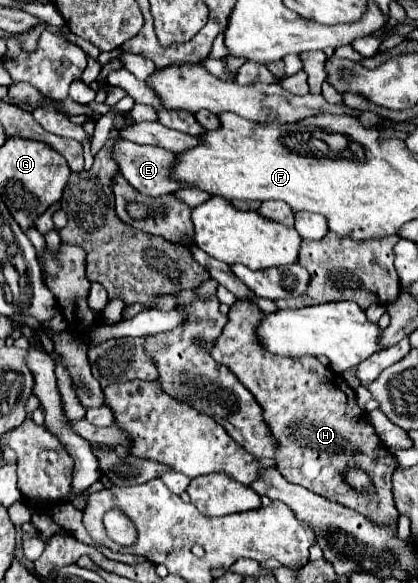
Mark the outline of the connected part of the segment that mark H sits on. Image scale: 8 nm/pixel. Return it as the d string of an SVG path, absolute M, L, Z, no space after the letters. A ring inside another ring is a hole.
M235 301L231 305L229 311L229 323L225 325L223 333L215 339L209 355L221 363L227 365L237 379L241 379L241 383L253 393L253 397L257 399L257 403L263 409L263 419L271 431L271 435L277 441L277 451L275 451L275 461L277 461L277 469L281 471L281 475L289 481L289 483L297 483L307 487L309 491L341 503L349 509L355 509L357 513L365 515L367 519L375 521L375 523L383 523L383 525L395 525L397 527L397 507L393 503L393 489L391 489L391 475L393 471L399 467L397 459L391 455L391 451L381 443L381 439L377 437L373 425L369 423L367 413L357 405L357 397L355 391L345 383L343 375L335 373L333 369L321 365L315 357L307 355L301 359L289 359L283 355L269 355L261 343L257 343L257 323L261 323L263 311L249 301ZM357 467L361 471L365 471L371 479L371 489L367 493L357 491L355 487L351 487L345 481L345 473L347 469Z

